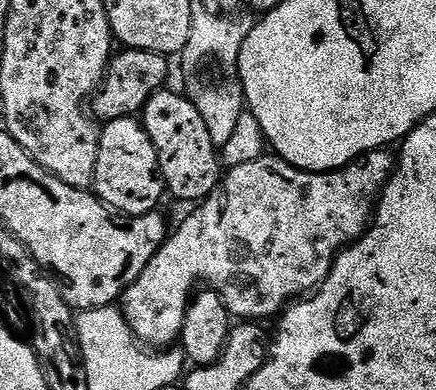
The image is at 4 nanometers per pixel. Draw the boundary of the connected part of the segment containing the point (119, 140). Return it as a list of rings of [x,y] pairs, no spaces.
[[[125,116],[101,125],[92,191],[107,208],[123,216],[143,216],[159,207],[164,197],[162,171],[158,168],[156,146],[152,146],[141,119]]]

